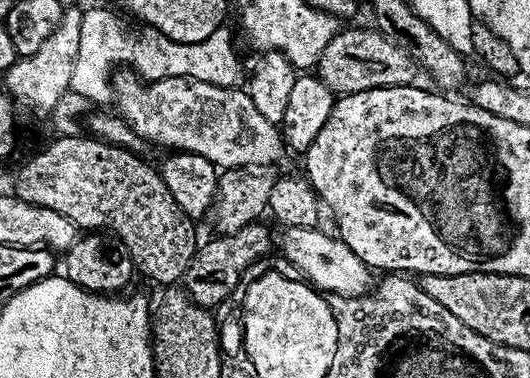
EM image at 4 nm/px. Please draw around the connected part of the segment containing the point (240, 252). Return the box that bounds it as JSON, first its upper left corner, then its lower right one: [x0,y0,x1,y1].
[184,222,272,309]

